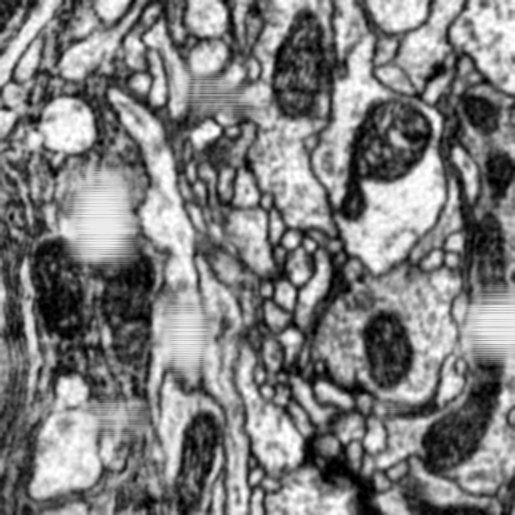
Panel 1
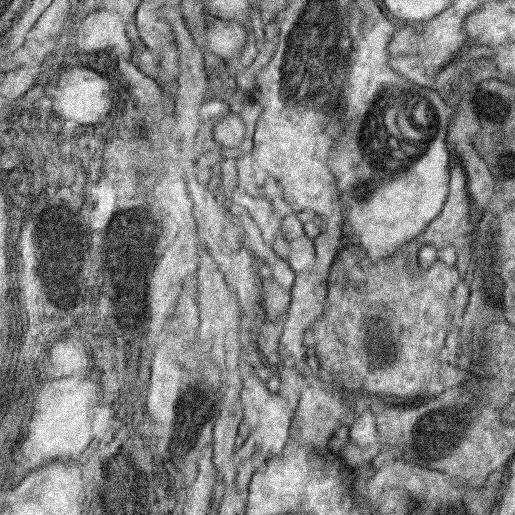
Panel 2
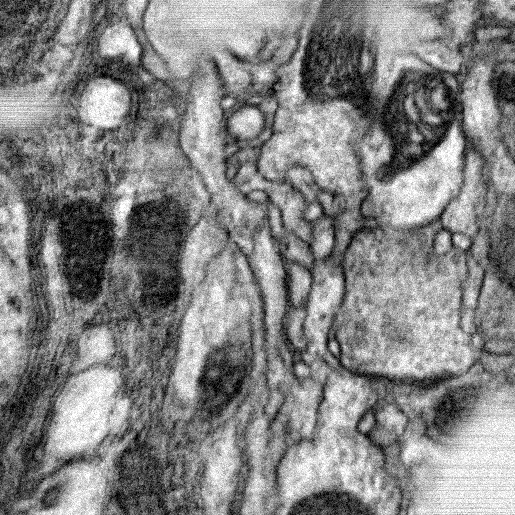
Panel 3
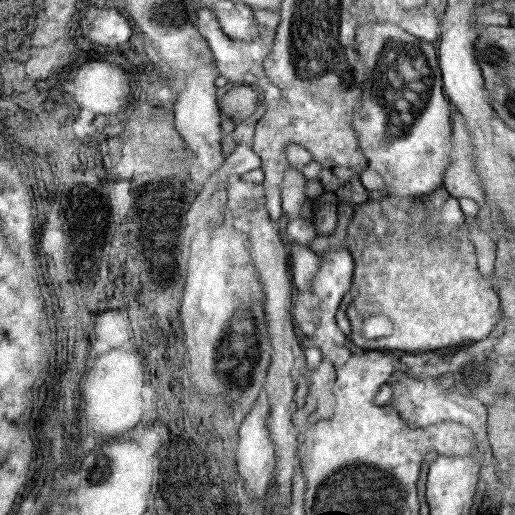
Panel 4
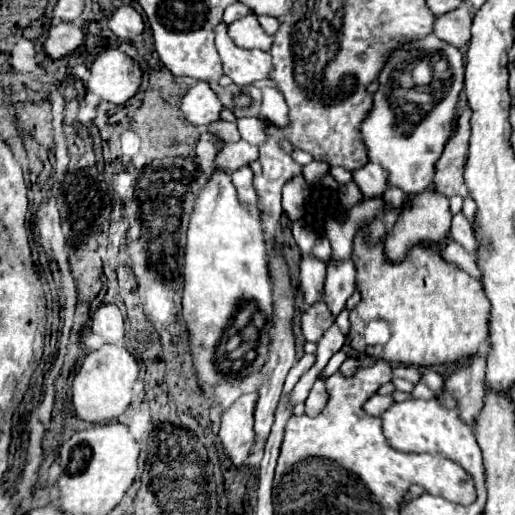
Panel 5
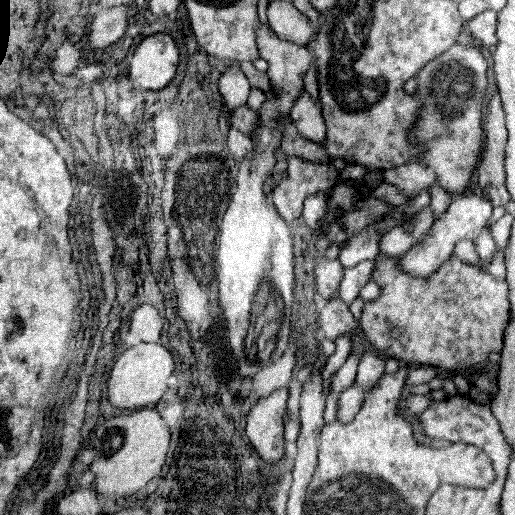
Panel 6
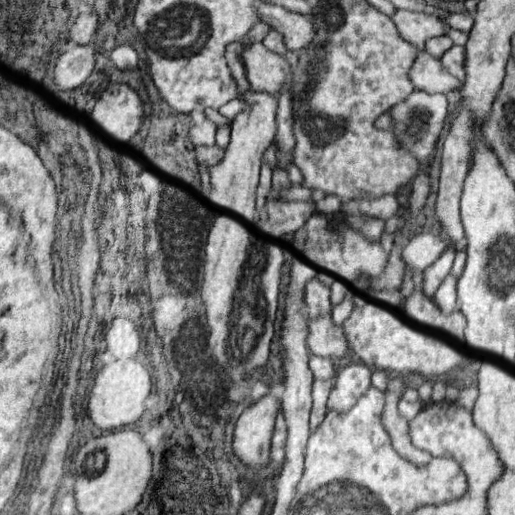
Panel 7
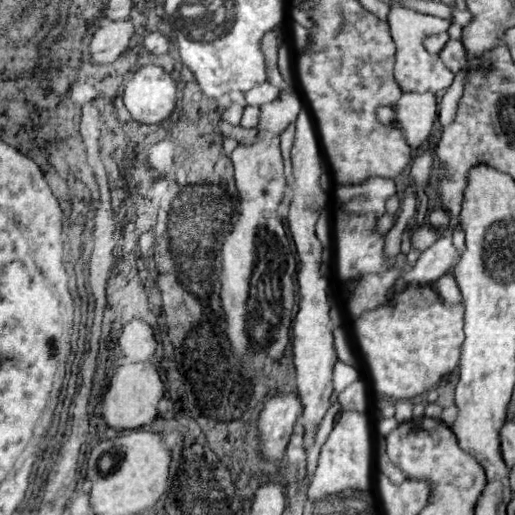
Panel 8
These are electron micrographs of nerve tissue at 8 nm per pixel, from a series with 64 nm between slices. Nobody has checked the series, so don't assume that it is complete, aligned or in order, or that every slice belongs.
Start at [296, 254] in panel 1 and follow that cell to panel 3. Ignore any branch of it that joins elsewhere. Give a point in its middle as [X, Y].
[324, 238]

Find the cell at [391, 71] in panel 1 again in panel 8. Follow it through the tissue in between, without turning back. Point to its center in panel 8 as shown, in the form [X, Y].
[454, 56]

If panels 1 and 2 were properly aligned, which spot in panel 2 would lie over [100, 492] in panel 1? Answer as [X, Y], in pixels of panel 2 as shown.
[85, 463]

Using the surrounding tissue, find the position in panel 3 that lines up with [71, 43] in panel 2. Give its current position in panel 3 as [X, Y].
[86, 52]

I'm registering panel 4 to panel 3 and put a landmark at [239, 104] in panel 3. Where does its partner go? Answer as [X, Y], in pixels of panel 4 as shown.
[232, 84]

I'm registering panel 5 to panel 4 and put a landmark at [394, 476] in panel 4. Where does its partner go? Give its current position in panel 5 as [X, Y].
[365, 489]

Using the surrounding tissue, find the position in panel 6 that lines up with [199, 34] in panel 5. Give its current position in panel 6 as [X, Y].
[231, 4]

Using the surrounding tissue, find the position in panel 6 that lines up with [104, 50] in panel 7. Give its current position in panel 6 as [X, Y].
[147, 1]

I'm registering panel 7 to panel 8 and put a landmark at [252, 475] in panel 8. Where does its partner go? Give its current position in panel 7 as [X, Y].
[240, 470]

